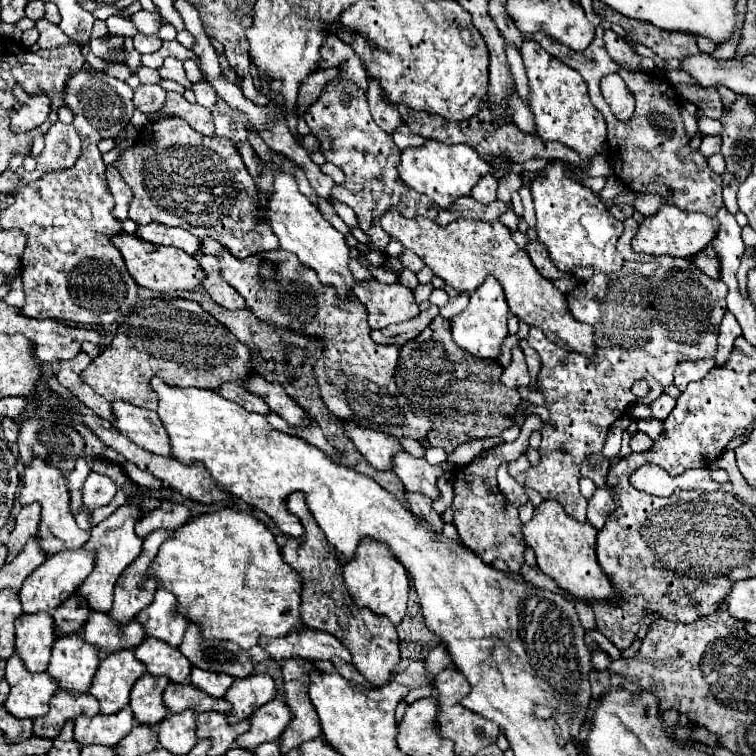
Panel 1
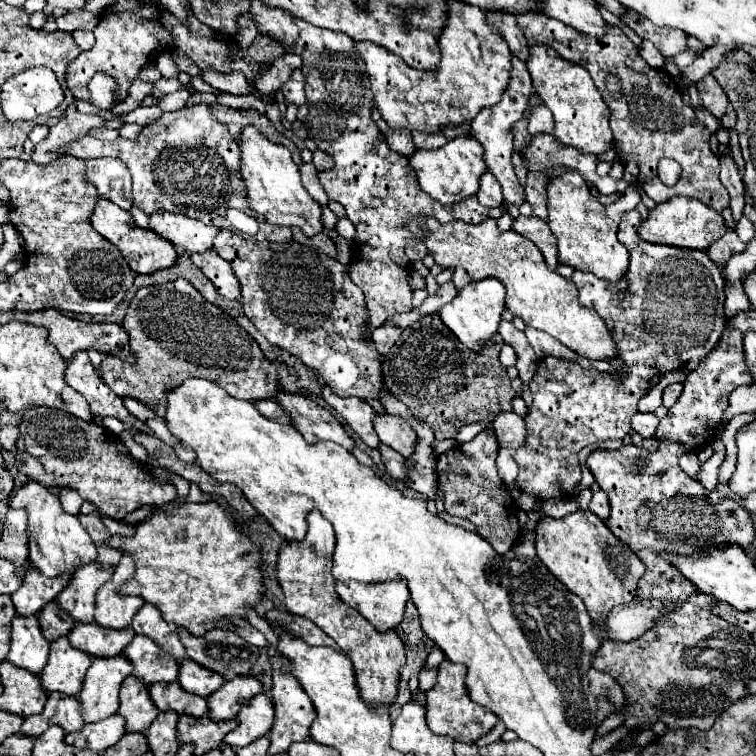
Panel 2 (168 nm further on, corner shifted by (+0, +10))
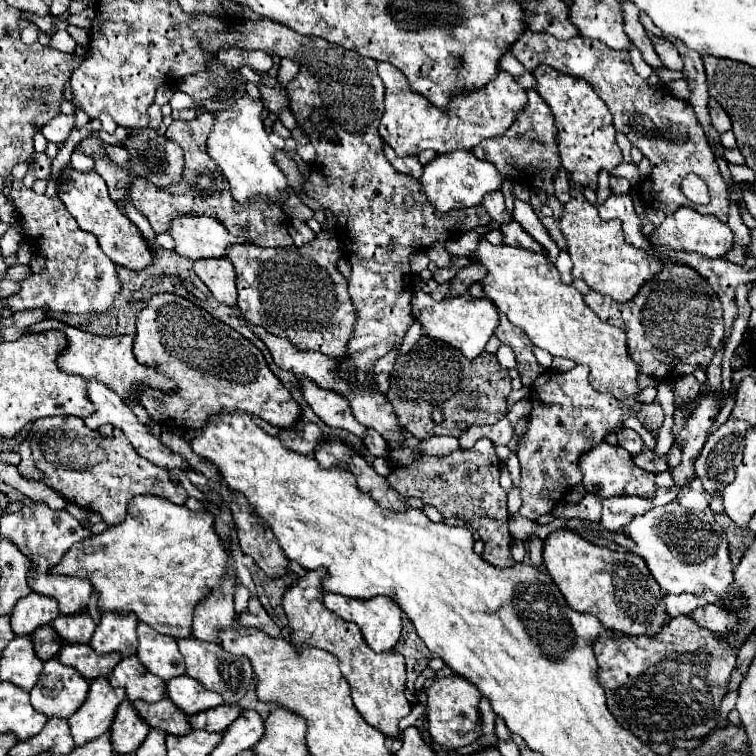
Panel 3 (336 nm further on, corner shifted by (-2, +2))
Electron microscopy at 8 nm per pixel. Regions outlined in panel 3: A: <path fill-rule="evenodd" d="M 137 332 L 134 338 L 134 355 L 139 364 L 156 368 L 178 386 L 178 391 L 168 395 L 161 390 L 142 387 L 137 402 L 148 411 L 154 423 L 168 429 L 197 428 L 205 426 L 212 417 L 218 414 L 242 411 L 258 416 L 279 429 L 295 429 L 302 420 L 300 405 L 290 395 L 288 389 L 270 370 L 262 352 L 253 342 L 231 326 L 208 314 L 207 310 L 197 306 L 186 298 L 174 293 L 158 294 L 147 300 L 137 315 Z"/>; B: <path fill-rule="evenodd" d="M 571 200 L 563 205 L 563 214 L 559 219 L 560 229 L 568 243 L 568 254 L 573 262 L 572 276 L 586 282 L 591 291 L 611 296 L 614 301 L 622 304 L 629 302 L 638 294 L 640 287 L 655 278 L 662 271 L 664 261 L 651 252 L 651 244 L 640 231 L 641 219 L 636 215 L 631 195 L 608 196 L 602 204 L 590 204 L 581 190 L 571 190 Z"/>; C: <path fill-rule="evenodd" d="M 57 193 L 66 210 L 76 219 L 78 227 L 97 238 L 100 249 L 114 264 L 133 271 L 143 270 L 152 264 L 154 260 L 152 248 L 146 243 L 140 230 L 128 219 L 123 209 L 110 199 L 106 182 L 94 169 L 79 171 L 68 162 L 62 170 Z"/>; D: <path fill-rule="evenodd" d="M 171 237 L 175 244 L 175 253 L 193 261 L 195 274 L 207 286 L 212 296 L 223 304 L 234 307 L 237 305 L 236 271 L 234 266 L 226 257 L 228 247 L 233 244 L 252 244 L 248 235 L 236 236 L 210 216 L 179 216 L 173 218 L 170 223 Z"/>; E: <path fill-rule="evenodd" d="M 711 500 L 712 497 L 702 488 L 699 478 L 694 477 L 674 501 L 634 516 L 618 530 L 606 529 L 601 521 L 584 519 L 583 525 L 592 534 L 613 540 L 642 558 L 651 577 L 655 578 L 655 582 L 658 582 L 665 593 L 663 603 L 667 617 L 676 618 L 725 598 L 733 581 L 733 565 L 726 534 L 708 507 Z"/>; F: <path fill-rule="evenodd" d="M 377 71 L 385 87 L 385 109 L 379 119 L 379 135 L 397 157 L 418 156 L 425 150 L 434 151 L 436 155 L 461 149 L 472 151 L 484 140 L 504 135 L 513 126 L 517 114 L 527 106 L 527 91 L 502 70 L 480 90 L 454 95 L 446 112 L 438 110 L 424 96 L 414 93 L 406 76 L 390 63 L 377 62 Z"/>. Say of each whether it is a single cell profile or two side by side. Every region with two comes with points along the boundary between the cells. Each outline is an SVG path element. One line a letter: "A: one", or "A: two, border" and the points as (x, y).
A: one
B: two, border (596, 205), (602, 220), (619, 220), (622, 223), (623, 235), (629, 244), (650, 251)
C: one
D: two, border (224, 257), (198, 258), (193, 261)
E: two, border (665, 593), (690, 592), (698, 594), (710, 591), (716, 600)
F: one

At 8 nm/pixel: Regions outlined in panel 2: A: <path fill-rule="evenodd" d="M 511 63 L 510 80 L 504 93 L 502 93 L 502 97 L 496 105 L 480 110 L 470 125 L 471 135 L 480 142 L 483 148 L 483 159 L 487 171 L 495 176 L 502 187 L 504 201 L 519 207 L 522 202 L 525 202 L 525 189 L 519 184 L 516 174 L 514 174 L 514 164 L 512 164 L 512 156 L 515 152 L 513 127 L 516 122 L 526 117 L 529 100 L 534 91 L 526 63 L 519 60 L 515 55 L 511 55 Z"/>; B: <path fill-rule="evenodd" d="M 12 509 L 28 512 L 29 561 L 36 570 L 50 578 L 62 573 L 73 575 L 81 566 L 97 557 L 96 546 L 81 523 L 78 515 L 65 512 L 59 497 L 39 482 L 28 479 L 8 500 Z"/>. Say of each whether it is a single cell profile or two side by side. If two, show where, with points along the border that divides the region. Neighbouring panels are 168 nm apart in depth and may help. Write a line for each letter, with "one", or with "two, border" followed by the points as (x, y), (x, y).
A: one
B: one

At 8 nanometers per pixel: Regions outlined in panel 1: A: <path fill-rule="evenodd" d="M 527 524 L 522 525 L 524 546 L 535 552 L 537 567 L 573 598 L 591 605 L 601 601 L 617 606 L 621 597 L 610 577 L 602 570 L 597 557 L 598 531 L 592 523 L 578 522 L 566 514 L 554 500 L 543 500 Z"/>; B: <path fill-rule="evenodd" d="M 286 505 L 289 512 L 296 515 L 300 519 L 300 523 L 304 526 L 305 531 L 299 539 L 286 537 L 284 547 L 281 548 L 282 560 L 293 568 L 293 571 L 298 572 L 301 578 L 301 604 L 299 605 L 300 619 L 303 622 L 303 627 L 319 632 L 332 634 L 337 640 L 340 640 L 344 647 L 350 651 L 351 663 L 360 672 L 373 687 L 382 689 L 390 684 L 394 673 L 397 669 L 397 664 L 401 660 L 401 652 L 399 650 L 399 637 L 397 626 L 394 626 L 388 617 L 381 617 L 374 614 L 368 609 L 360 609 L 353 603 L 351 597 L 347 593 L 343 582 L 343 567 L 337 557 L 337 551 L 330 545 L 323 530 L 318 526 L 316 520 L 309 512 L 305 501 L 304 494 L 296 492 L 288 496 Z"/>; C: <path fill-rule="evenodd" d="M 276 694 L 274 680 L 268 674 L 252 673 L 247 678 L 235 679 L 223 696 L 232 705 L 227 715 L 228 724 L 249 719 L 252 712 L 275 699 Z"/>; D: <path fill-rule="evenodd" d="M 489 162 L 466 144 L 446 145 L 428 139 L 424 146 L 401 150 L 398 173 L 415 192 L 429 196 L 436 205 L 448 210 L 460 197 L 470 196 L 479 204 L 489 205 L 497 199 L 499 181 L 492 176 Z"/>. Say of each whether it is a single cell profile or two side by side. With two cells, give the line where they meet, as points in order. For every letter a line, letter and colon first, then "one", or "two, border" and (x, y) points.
A: one
B: one
C: one
D: two, border (489, 173), (486, 173), (475, 184), (470, 190), (470, 195)

